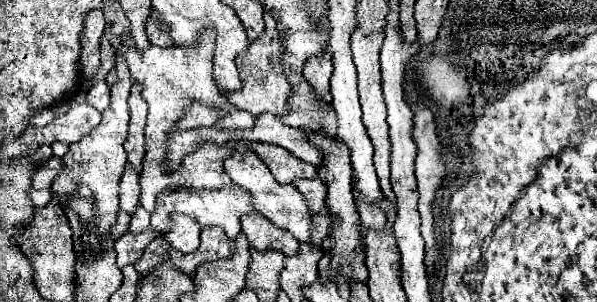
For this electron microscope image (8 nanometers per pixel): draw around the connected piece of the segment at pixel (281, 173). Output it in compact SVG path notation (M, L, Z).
M251 142L249 146L269 166L273 176L281 184L291 184L295 178L315 178L317 176L315 166L305 164L303 160L297 160L291 152L285 152L285 148L281 146L257 144L257 142Z

